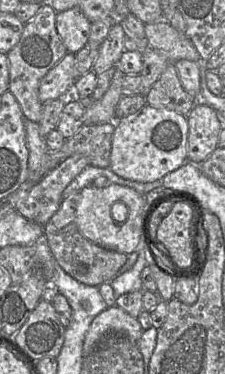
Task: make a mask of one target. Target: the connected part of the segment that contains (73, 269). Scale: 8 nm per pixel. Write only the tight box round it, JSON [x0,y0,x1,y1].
[43,191,128,287]

